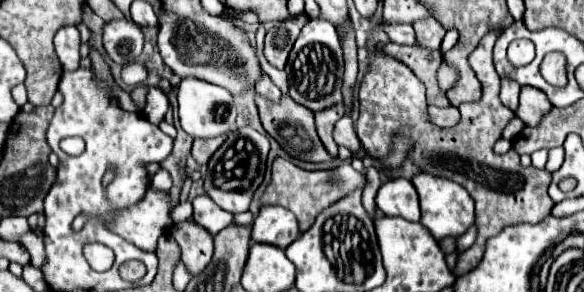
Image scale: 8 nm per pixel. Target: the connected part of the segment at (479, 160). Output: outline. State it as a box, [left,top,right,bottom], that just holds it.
[357,25,553,275]

